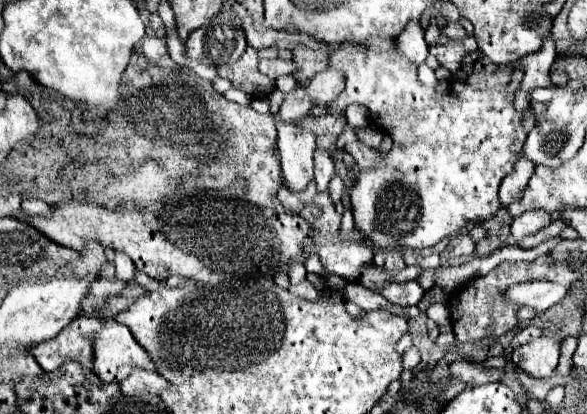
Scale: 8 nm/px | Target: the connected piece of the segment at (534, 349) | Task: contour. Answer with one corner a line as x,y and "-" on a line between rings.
540,336
512,352
512,362
532,378
550,378
558,366
560,346
554,338

